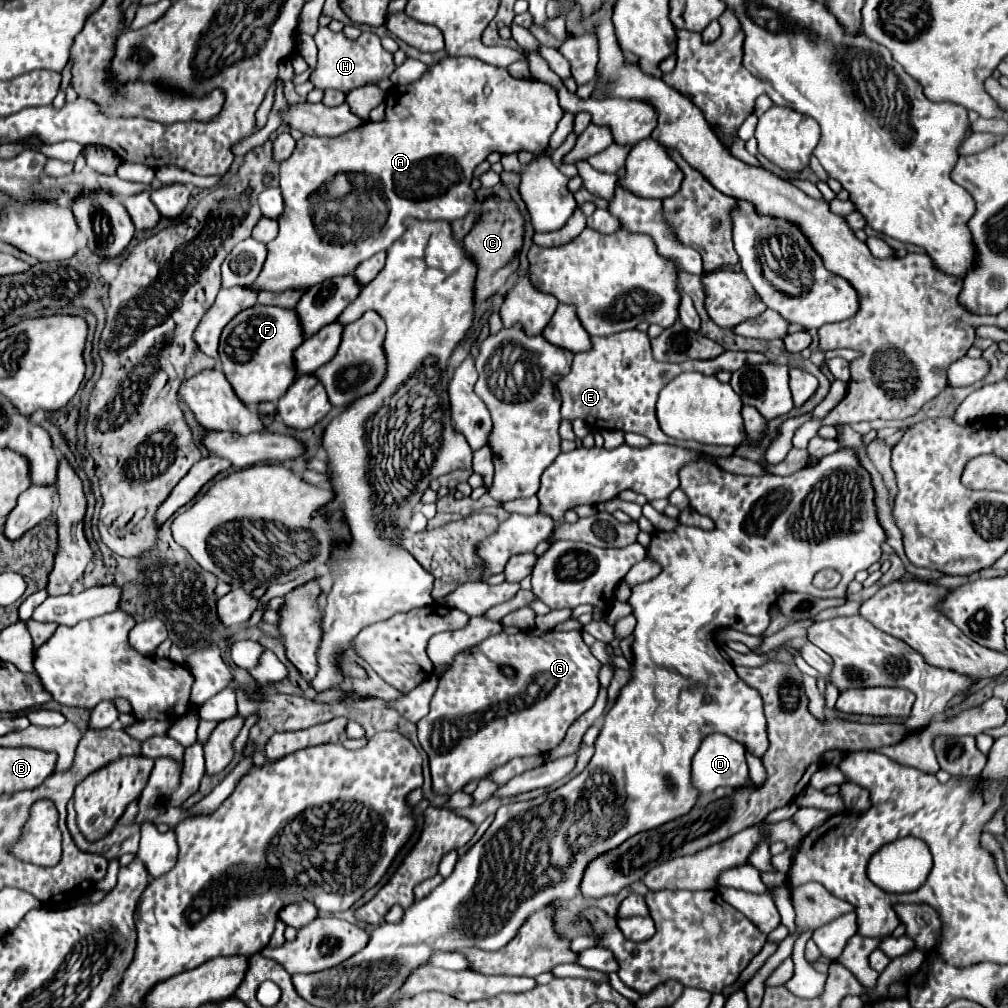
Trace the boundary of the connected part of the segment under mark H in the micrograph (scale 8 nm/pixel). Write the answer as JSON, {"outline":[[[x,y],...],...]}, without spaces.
{"outline":[[[318,27],[314,41],[318,47],[318,65],[310,75],[310,81],[318,89],[340,89],[342,93],[350,93],[354,87],[390,79],[396,69],[394,55],[380,45],[380,37],[374,33],[362,33],[356,41],[348,41],[344,33],[334,33],[328,27]]]}

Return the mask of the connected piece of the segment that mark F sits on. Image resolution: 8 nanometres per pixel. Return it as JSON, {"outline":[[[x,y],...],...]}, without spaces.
{"outline":[[[254,305],[240,311],[224,327],[220,335],[222,371],[246,407],[256,407],[262,401],[278,401],[286,393],[296,377],[292,353],[302,341],[302,329],[294,309]]]}

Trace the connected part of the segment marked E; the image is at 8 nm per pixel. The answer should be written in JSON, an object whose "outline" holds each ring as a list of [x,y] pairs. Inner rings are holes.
{"outline":[[[630,329],[608,337],[590,337],[592,347],[574,355],[572,371],[558,381],[558,391],[562,395],[562,417],[564,419],[584,419],[596,429],[622,429],[648,437],[652,443],[674,443],[684,449],[698,453],[708,453],[714,457],[734,455],[732,447],[700,445],[692,441],[676,441],[662,433],[656,419],[656,401],[660,389],[670,383],[676,375],[684,371],[700,371],[704,375],[716,375],[720,371],[734,373],[744,365],[770,363],[764,353],[756,351],[724,351],[716,359],[708,361],[684,361],[684,363],[660,363],[652,357],[650,339],[646,333]]]}

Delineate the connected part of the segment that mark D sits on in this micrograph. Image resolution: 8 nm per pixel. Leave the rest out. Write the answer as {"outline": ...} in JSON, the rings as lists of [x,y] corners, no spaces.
{"outline":[[[722,733],[708,735],[692,761],[692,785],[700,793],[720,785],[742,787],[748,781],[748,765],[742,743]]]}

